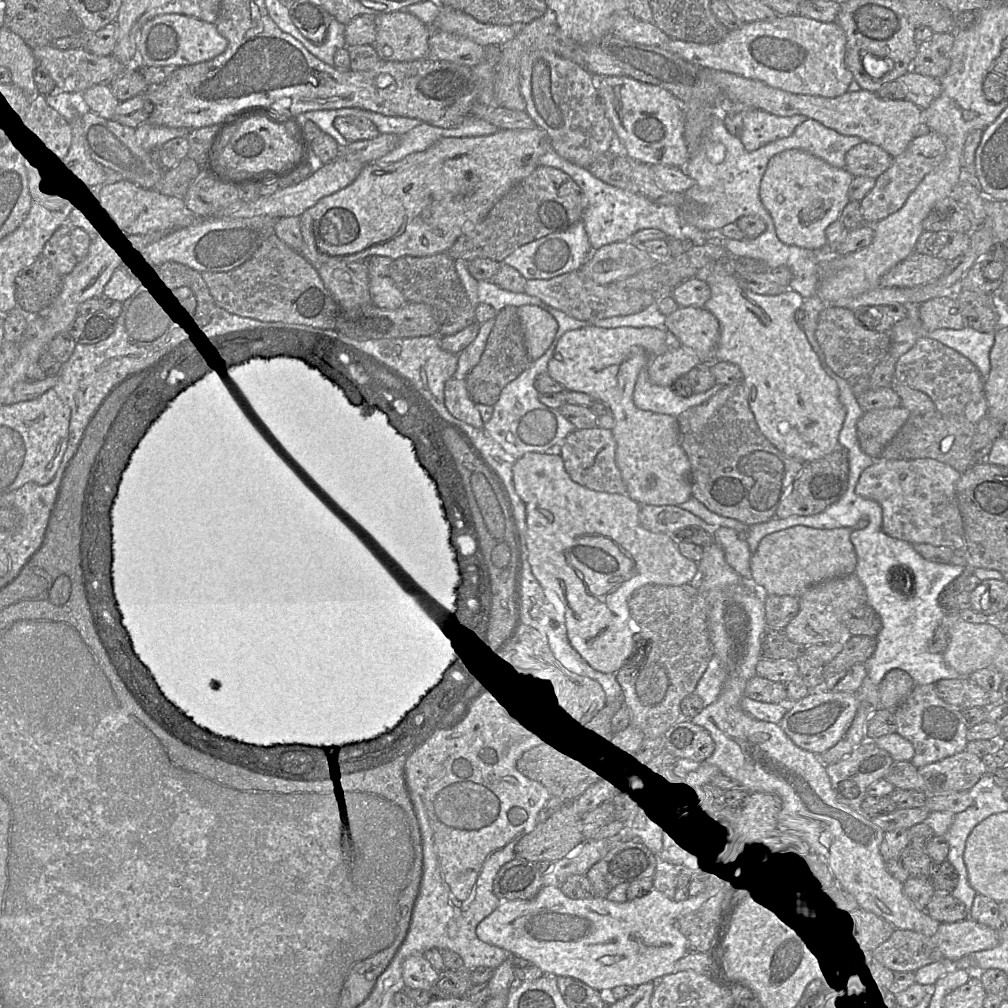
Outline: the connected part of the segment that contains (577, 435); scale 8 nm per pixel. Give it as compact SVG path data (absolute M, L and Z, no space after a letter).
M598 426L576 429L564 440L560 455L567 473L576 483L599 492L626 493L626 486L616 463L616 441L612 430Z

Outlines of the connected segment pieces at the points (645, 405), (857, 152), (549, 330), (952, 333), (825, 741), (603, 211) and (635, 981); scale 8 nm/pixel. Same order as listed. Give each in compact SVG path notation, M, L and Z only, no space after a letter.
M643 367L636 380L634 388L634 404L640 410L654 413L679 416L685 410L706 402L726 385L716 383L703 393L695 393L690 397L675 394L669 386L659 386L650 381L648 367Z
M863 141L846 153L845 168L853 177L876 179L891 166L892 161L892 156L881 147Z
M536 305L519 306L517 314L524 332L528 355L535 361L551 346L558 323L548 311Z
M965 326L959 330L944 328L933 330L927 332L926 336L969 359L984 379L988 375L991 367L989 354L995 339L994 332L982 333Z
M857 693L811 694L796 702L778 725L797 746L816 755L821 755L845 736L857 714L858 707Z
M550 149L539 159L540 165L553 167L567 173L580 187L584 197L584 212L582 221L585 224L589 242L593 250L604 245L630 241L632 236L647 228L663 231L667 237L690 240L694 245L707 242L719 242L722 238L719 231L702 231L688 223L677 208L655 203L647 197L621 189L603 182L591 174L587 168L580 167L559 156L554 149Z
M704 850L704 863L699 865L708 869L708 879L705 882L706 889L696 896L688 897L682 901L676 901L667 898L662 892L653 889L647 895L634 900L627 900L622 903L612 902L606 898L592 897L587 899L570 899L562 894L558 887L542 886L537 895L528 900L509 900L501 901L500 905L486 918L484 918L476 927L476 935L481 941L500 947L506 950L511 956L518 956L526 959L539 967L545 975L566 976L580 980L586 985L601 991L609 992L618 986L638 987L643 983L650 982L655 978L661 978L667 974L673 973L674 963L688 953L688 941L683 934L675 927L675 921L684 914L696 911L702 907L704 902L712 895L714 889L719 883L719 853L716 850Z

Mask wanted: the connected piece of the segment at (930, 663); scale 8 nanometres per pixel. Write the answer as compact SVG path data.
M826 364L822 366L825 372L836 381L839 399L845 408L845 420L839 434L839 448L845 449L848 453L849 484L846 493L838 502L816 515L790 516L786 519L773 518L768 522L751 526L713 513L695 498L690 498L678 506L701 518L708 525L727 527L738 533L744 533L752 554L757 551L760 541L765 536L790 527L848 529L857 555L855 575L864 587L866 604L871 606L882 620L882 628L876 636L876 649L864 663L867 677L878 687L892 669L906 671L916 685L935 684L941 679L962 677L946 664L942 653L932 653L928 646L937 627L945 619L945 613L939 605L939 594L963 573L965 567L925 560L914 550L912 544L893 538L883 531L881 506L856 493L856 485L861 473L875 462L875 459L861 450L857 438L857 422L863 415L864 409L859 405L849 382L838 377Z

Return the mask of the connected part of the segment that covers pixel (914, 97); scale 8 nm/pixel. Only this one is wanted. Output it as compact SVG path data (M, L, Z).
M912 70L896 81L901 84L905 99L911 101L922 110L927 109L941 93L939 79L925 76Z

